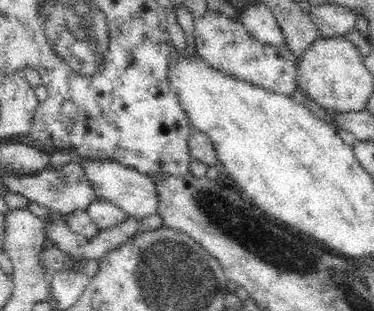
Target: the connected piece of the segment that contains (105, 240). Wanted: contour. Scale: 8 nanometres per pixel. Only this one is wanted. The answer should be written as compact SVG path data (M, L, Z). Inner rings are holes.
M128 217L116 227L100 230L94 237L87 238L73 232L62 218L48 218L44 222L45 239L54 240L63 251L70 252L72 256L98 260L140 233L138 226L141 220Z

